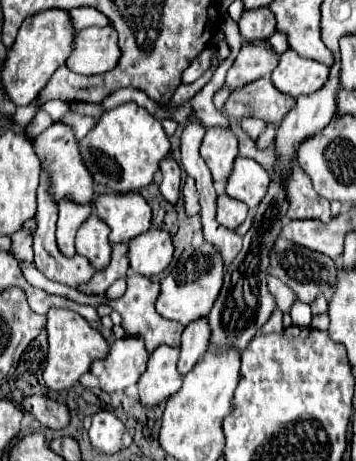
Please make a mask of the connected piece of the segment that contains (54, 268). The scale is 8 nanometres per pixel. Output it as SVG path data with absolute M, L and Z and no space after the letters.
M43 178L39 188L37 188L37 234L33 238L33 252L35 252L35 266L51 280L55 282L61 282L61 284L69 284L71 288L75 288L77 284L81 282L89 282L91 276L95 274L95 270L89 266L89 262L85 262L85 258L81 256L73 256L73 258L67 258L59 252L57 248L57 242L55 242L55 222L57 222L57 202L53 200L53 196L49 194L49 180Z

